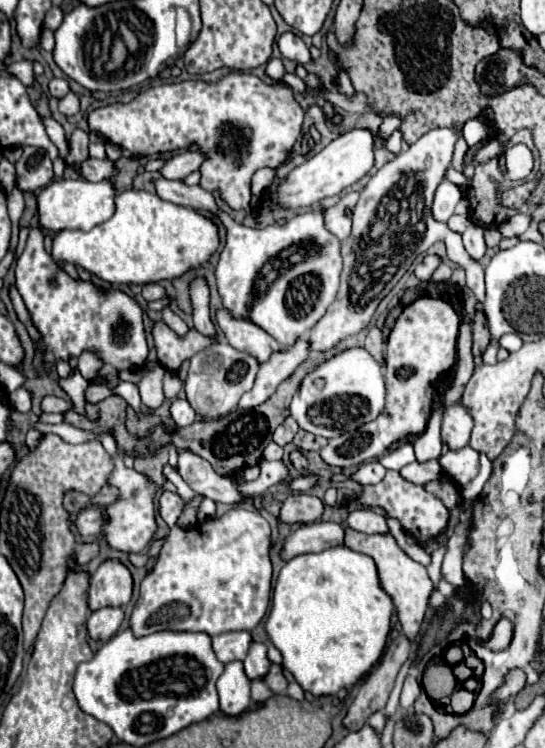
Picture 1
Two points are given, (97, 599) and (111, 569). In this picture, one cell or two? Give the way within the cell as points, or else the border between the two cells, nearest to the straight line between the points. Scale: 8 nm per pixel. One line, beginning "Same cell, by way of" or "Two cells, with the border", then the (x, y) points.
Same cell, by way of (112, 586)

